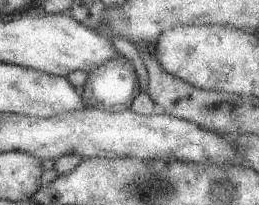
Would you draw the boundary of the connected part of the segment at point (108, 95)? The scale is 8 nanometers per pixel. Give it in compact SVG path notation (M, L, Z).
M116 52L113 59L97 65L88 74L82 95L88 100L87 108L121 112L131 108L140 93L138 72L131 59Z

